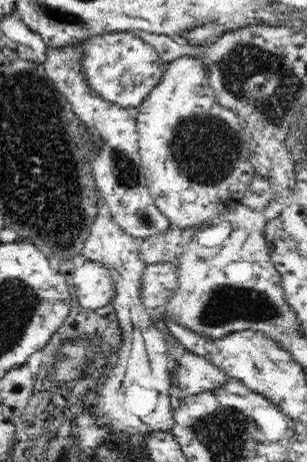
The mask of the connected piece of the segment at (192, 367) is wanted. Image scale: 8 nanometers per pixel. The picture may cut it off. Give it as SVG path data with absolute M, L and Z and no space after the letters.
M188 352L174 365L175 389L179 395L196 395L221 386L228 375L206 358Z

